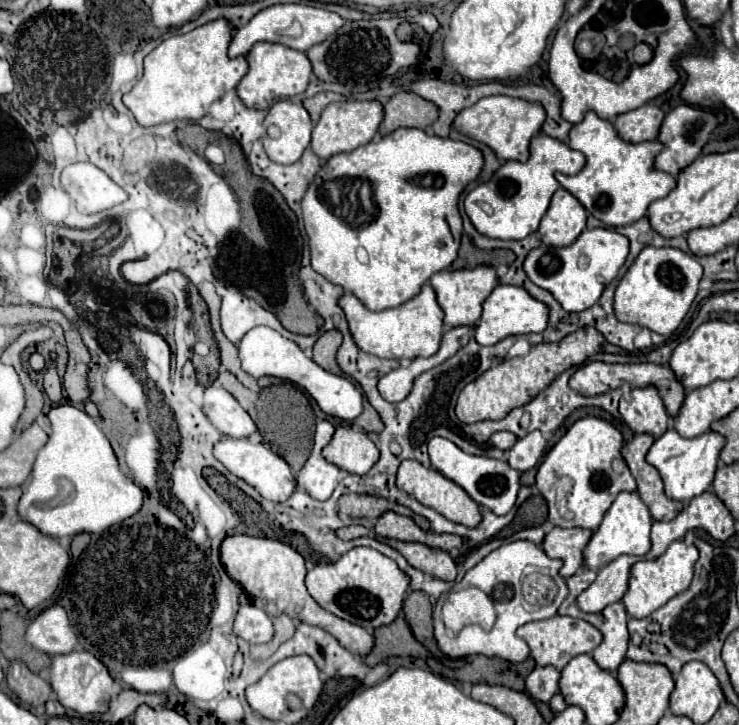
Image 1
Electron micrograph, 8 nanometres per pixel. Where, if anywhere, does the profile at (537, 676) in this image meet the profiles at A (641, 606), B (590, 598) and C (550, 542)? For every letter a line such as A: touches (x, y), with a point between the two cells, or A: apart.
A: apart
B: apart
C: apart

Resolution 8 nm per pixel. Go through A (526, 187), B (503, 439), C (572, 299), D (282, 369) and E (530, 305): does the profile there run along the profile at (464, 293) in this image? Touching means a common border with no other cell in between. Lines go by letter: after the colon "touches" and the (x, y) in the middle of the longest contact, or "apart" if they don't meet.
A: apart
B: apart
C: apart
D: apart
E: touches (482, 303)

